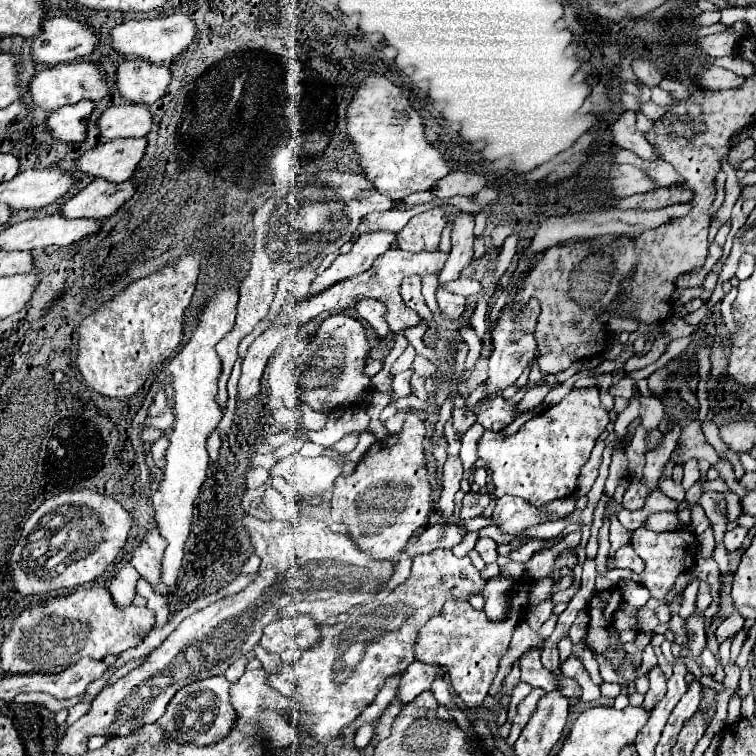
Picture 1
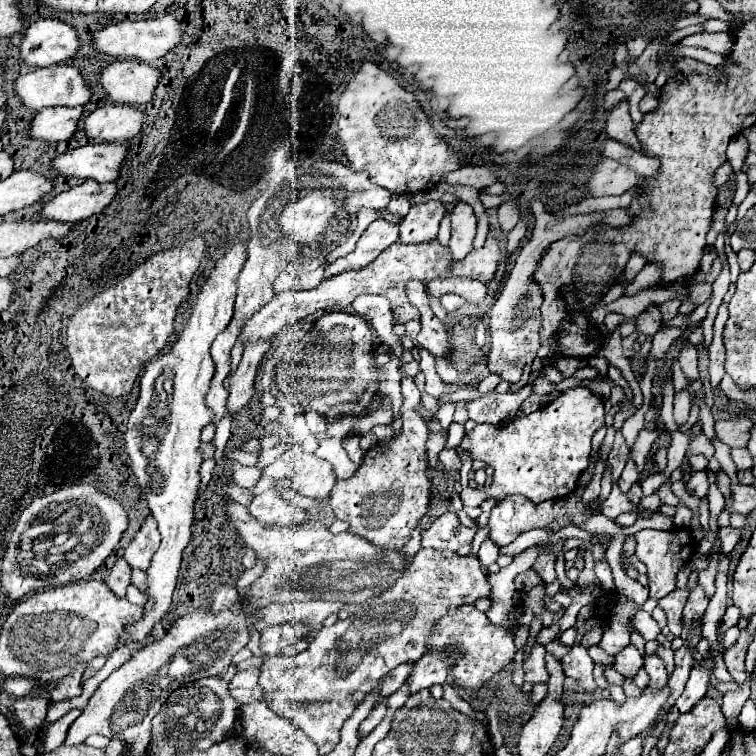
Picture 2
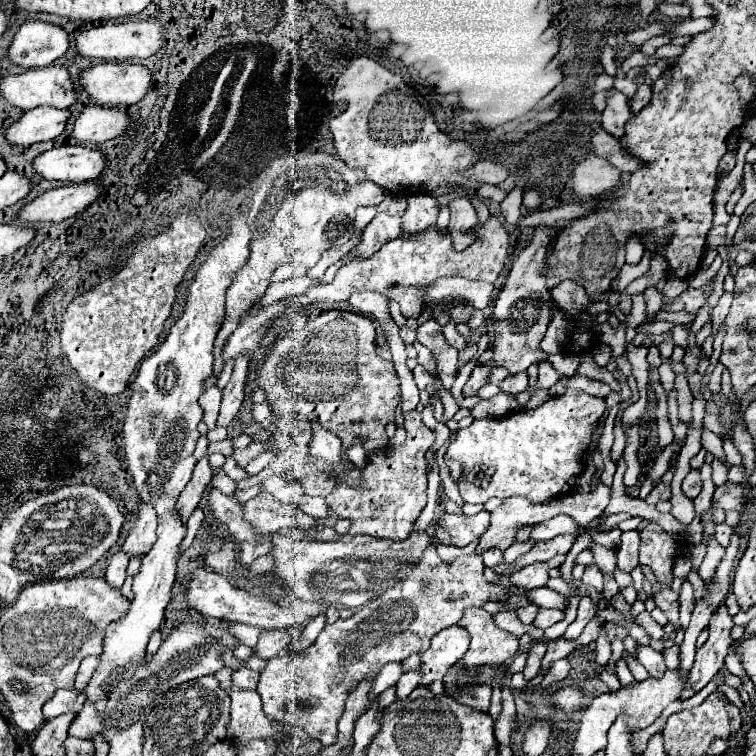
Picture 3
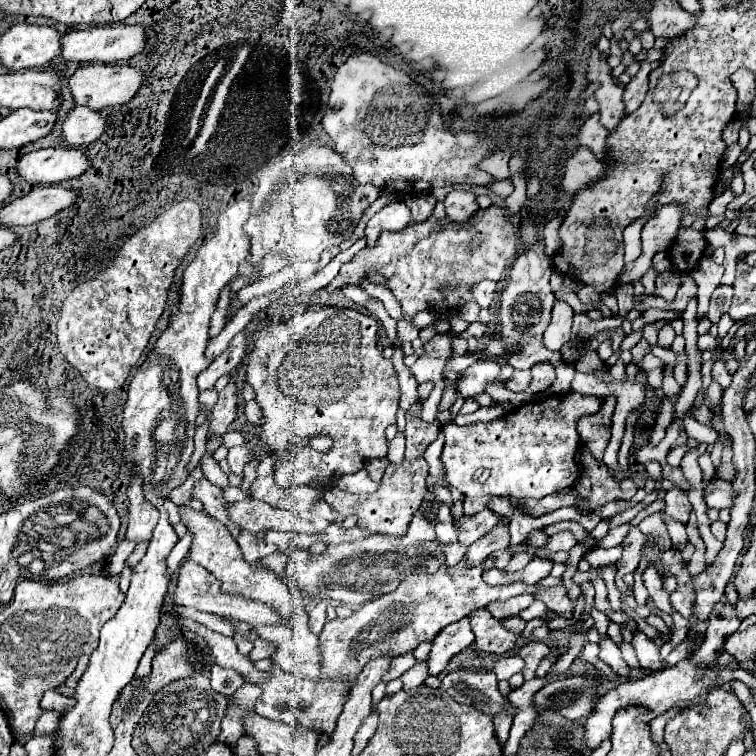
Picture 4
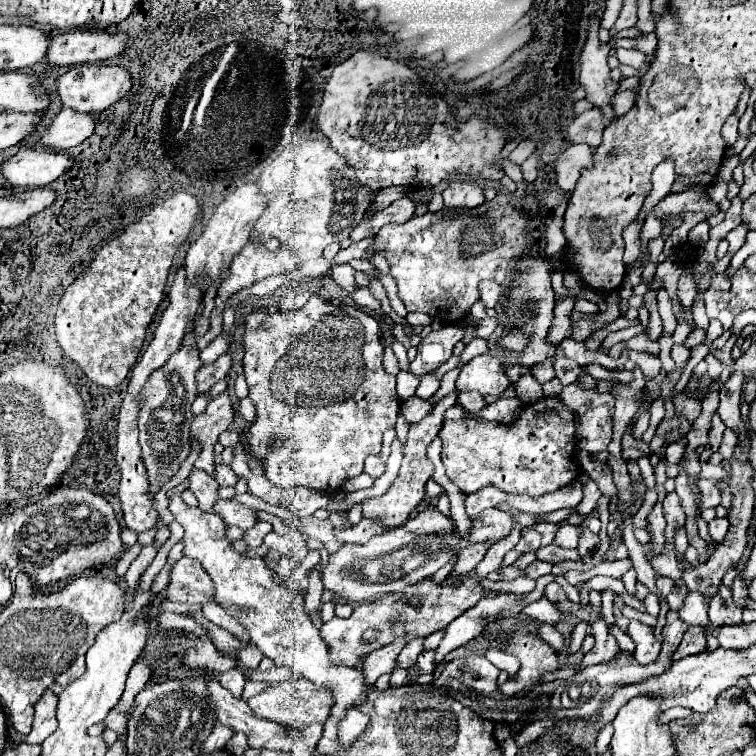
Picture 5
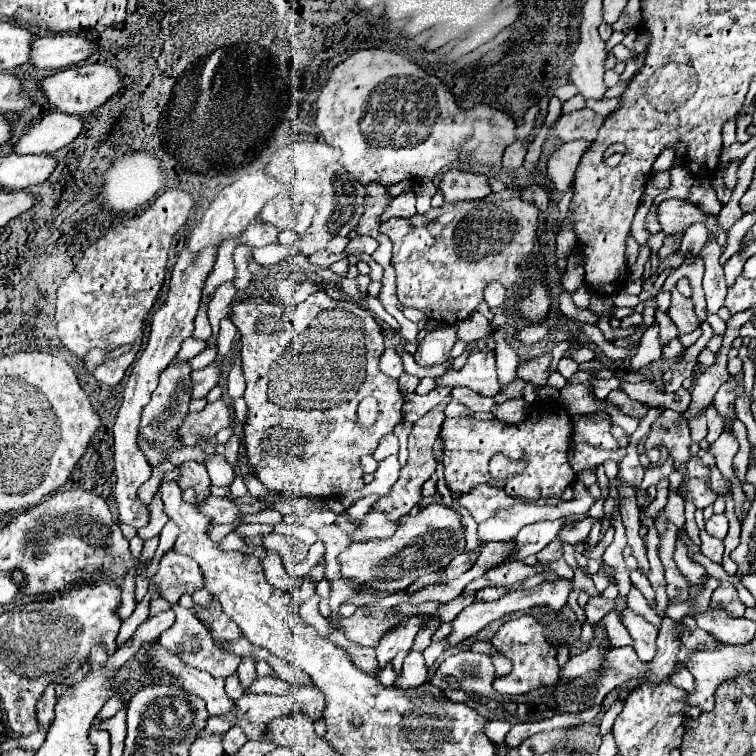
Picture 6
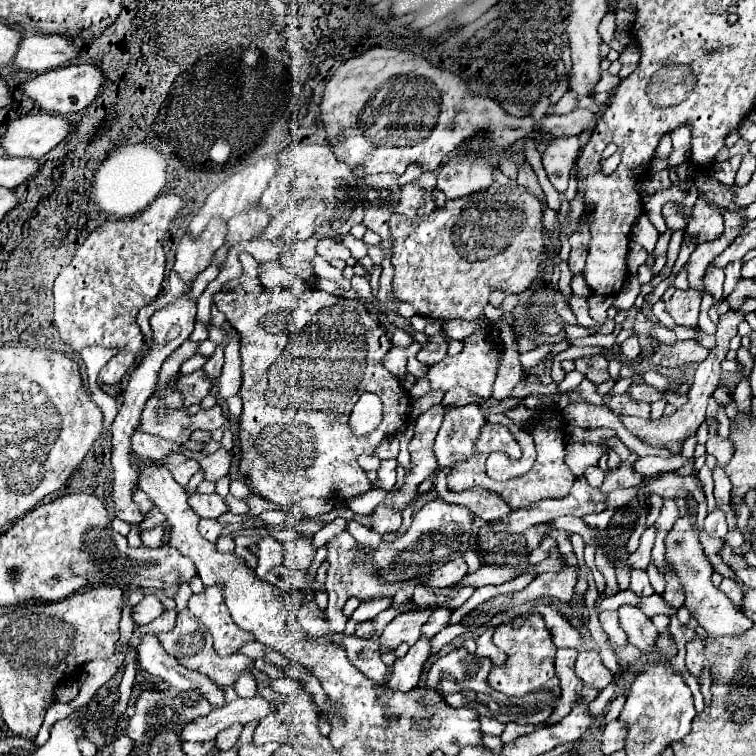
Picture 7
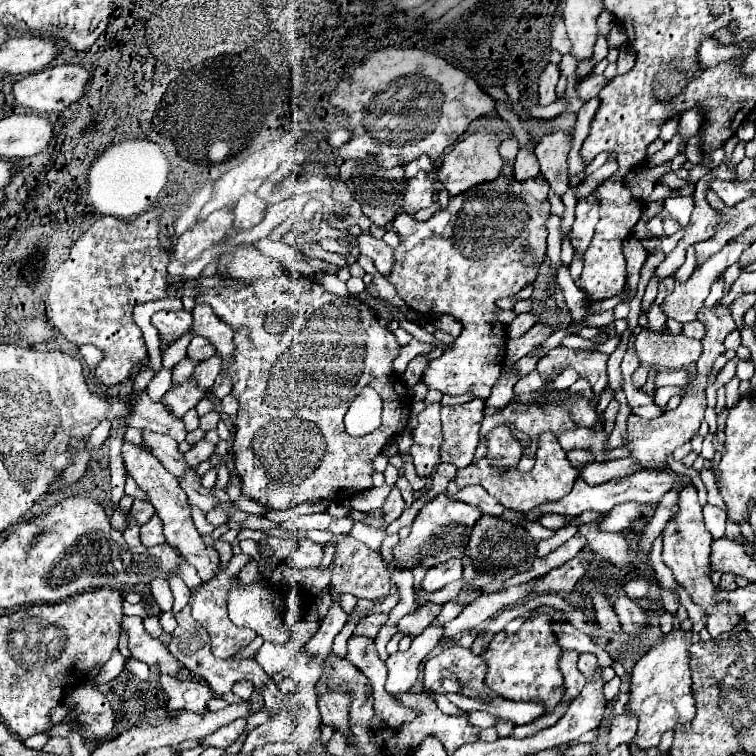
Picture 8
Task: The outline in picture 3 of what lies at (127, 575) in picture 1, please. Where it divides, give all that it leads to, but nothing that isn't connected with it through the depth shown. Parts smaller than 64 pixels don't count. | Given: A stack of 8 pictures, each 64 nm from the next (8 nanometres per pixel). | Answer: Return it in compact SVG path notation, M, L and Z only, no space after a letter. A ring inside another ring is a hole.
M116 552L108 558L108 570L106 570L106 582L120 590L126 578L126 568L128 568L128 556L124 556L124 552Z

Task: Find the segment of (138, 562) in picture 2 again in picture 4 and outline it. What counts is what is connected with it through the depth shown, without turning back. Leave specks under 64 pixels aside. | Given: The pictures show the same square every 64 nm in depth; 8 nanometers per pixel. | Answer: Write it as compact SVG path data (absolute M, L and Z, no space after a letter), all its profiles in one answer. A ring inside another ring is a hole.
M130 472L130 488L126 492L128 500L130 500L130 524L126 530L126 538L132 542L148 542L152 538L152 530L156 528L158 522L158 512L156 508L144 498L142 494L142 486L140 480Z

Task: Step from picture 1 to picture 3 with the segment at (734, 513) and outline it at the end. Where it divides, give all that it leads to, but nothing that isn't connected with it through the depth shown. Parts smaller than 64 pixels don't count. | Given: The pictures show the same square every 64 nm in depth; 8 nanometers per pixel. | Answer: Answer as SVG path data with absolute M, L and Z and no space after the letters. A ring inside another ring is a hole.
M720 460L712 462L712 482L714 482L714 486L724 486L728 482L728 470L724 468L724 464Z

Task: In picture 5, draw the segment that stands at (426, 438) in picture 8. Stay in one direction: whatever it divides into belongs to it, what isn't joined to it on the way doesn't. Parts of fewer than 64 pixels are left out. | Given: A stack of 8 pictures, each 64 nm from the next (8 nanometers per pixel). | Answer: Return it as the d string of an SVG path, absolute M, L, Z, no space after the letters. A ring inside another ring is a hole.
M456 392L446 394L444 398L440 398L440 402L436 404L434 412L426 418L422 418L418 424L410 424L410 432L404 444L404 464L394 480L394 484L390 486L390 490L378 498L366 498L362 500L362 516L368 520L378 520L382 526L386 528L398 528L400 524L404 524L410 514L414 512L414 508L422 502L424 494L426 494L426 482L432 478L434 466L426 456L426 448L428 444L438 436L440 428L442 428L442 420L444 420L444 412L456 404Z

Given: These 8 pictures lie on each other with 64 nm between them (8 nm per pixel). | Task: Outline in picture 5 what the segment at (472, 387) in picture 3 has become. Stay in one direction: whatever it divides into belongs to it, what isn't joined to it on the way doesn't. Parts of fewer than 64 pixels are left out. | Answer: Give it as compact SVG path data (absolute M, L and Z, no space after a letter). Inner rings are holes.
M476 356L470 360L458 376L456 390L460 392L480 392L480 394L500 394L510 386L502 364L494 356Z

